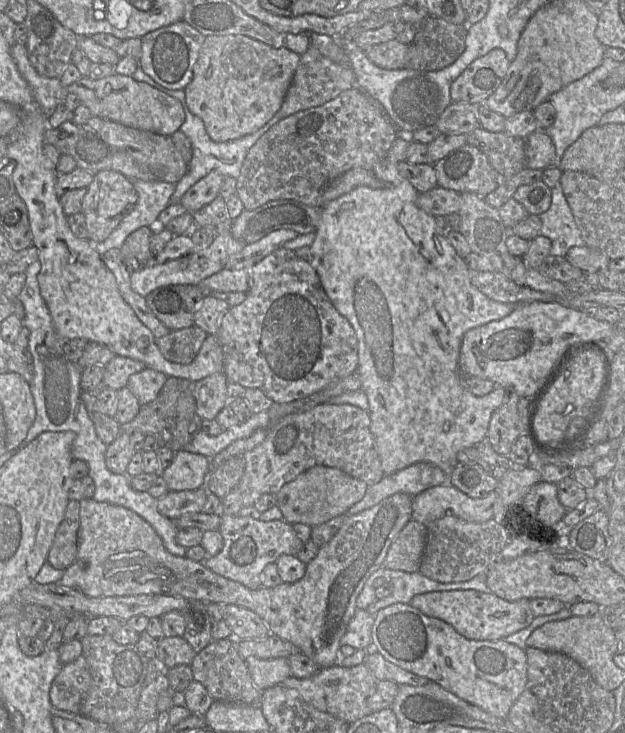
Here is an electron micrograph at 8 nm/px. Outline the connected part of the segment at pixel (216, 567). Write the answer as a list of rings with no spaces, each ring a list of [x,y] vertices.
[[[221,516],[219,531],[223,537],[223,548],[215,556],[204,560],[206,567],[228,579],[238,581],[249,589],[262,587],[262,573],[265,567],[281,555],[297,555],[304,542],[297,536],[293,525],[282,520],[263,521],[247,516]]]

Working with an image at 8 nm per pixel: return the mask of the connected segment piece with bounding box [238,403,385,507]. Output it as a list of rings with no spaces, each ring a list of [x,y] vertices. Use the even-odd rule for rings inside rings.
[[[322,403],[275,421],[265,440],[244,459],[245,471],[238,485],[243,507],[253,506],[263,494],[277,494],[286,483],[316,465],[338,468],[368,486],[385,476],[370,431],[369,413],[351,404]]]

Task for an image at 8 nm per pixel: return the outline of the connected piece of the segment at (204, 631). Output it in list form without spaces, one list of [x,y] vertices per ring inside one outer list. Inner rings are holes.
[[[189,600],[187,608],[181,611],[186,622],[183,637],[198,654],[213,639],[211,635],[212,622],[208,612],[208,603],[202,600]]]

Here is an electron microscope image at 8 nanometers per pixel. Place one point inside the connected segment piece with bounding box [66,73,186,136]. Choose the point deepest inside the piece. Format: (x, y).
(122, 99)

